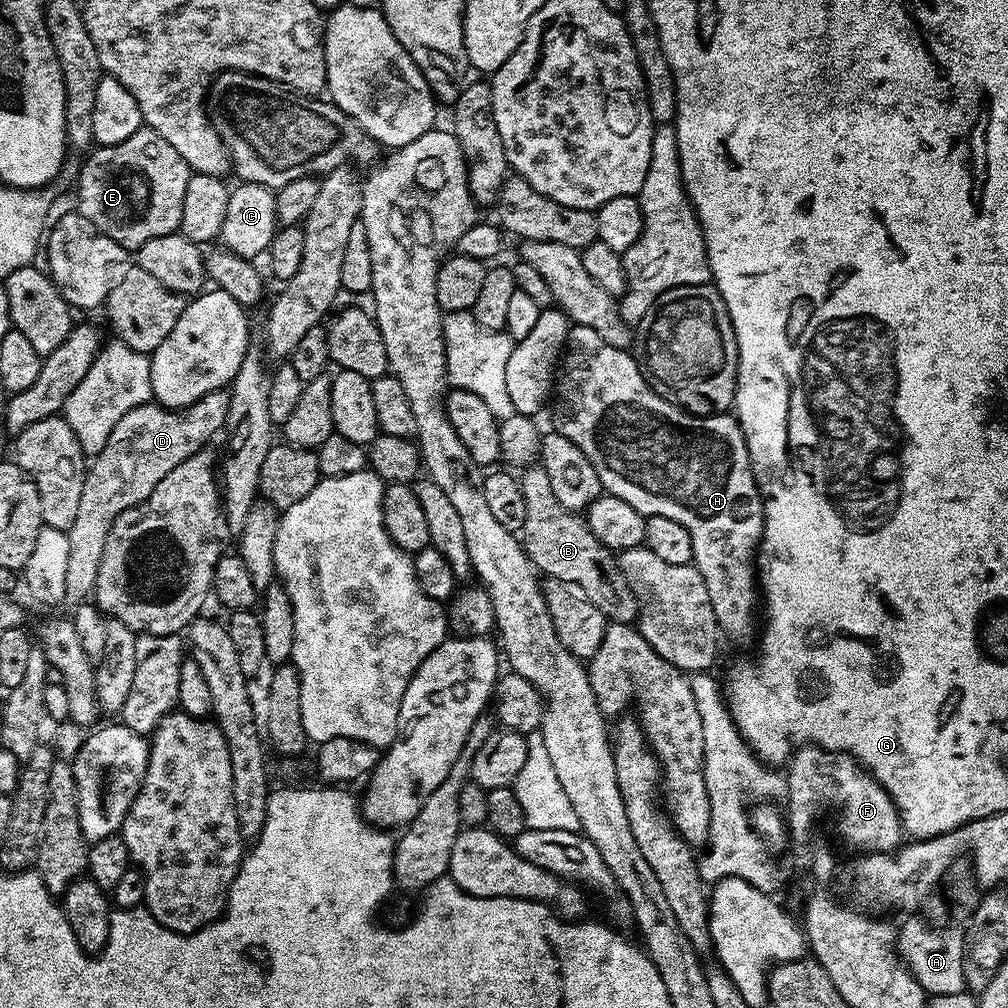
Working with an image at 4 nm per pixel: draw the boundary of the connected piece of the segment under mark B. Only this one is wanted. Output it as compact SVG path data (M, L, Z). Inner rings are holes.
M537 462L523 469L518 479L522 486L522 498L526 498L522 543L533 568L549 580L578 586L578 590L582 590L582 594L590 598L590 602L594 602L594 606L598 606L609 621L632 624L638 616L638 605L632 587L622 574L617 553L594 538L583 515L558 502L543 464Z

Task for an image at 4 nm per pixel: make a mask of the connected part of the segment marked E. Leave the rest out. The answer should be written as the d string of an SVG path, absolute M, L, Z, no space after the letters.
M141 126L134 134L130 134L130 138L126 138L126 142L97 147L88 158L88 164L79 165L74 195L78 201L78 211L85 215L102 235L112 238L118 246L135 250L150 242L150 238L162 238L179 229L182 198L186 198L190 169L182 160L182 155L178 154L174 146L170 146L161 134L152 128Z

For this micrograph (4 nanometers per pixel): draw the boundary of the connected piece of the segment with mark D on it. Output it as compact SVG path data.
M219 388L198 398L187 408L169 410L149 402L123 415L106 439L105 448L86 468L78 514L74 517L74 526L67 531L70 554L66 554L65 605L85 603L95 593L102 550L106 550L106 538L114 518L148 499L154 486L158 486L170 470L205 447L208 439L227 425L229 410L228 392Z

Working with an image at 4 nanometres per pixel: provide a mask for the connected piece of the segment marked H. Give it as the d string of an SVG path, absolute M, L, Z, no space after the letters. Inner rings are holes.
M572 324L568 329L568 343L558 365L558 375L554 381L554 399L550 404L550 412L551 408L551 427L555 431L561 432L566 438L570 438L570 442L574 442L574 446L578 446L578 450L582 450L582 454L586 454L586 458L590 458L600 479L601 489L607 495L622 498L622 502L630 502L630 506L634 506L634 510L638 510L646 518L649 516L674 518L674 522L678 522L678 526L686 526L692 543L692 564L704 575L706 590L710 590L710 606L714 606L716 622L721 633L727 639L729 636L730 639L737 640L740 644L750 643L752 635L754 635L754 640L758 632L757 625L756 628L752 625L755 620L756 623L758 620L758 568L754 563L754 557L757 555L760 539L764 533L764 500L760 497L760 488L756 485L756 479L752 473L748 447L740 429L740 421L736 419L735 415L694 416L692 413L684 411L683 408L666 402L666 398L662 398L646 382L640 365L631 351L610 346L610 342L602 342L602 338L598 338L598 334L594 334L594 330L590 330L590 326L581 324Z

